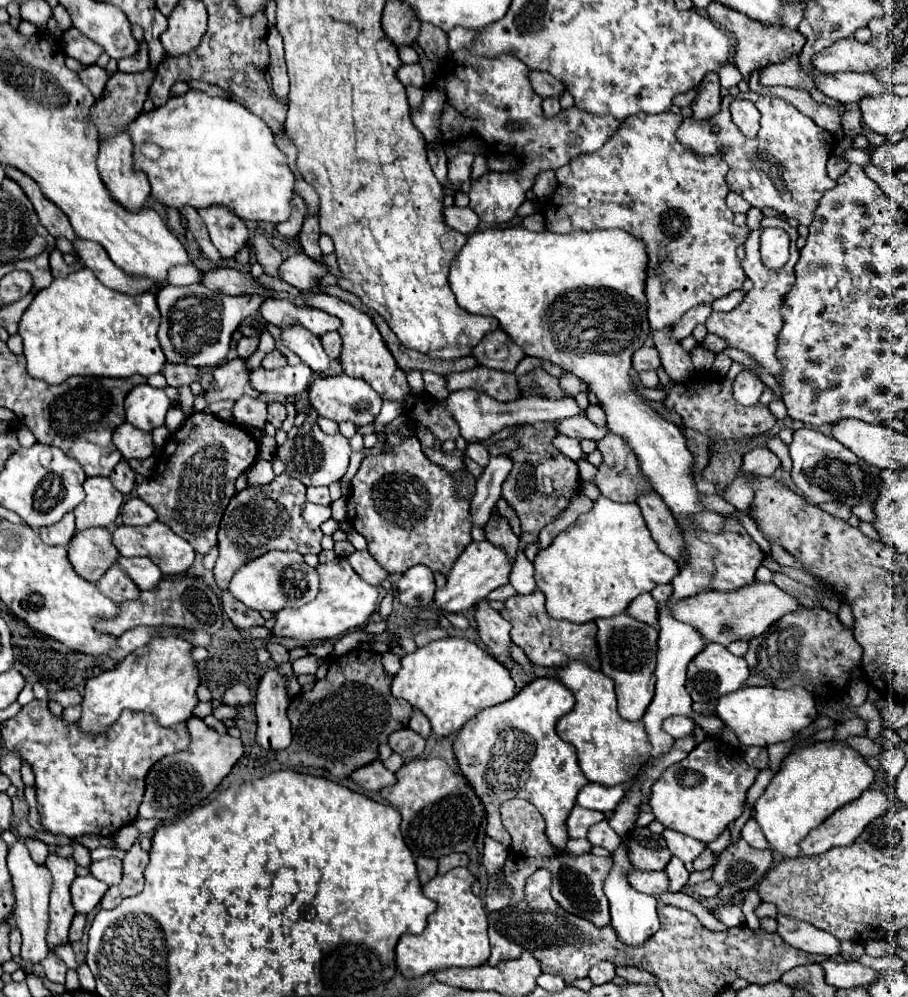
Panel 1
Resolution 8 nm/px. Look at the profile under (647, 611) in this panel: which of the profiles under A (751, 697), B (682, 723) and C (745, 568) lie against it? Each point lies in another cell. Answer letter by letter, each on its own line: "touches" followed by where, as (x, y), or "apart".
A: apart
B: apart
C: apart

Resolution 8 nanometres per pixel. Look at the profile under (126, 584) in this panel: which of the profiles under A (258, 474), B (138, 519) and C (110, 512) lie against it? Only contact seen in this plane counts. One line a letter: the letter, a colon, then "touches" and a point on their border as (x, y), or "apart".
A: apart
B: apart
C: apart

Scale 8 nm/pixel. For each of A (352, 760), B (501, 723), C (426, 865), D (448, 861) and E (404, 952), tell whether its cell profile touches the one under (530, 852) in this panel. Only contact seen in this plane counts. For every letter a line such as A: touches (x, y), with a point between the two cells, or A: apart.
A: apart
B: touches (538, 811)
C: apart
D: apart
E: touches (483, 905)

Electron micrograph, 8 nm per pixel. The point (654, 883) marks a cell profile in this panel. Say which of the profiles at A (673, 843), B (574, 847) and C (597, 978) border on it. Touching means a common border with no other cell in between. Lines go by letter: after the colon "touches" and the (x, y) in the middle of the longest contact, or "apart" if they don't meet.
A: apart
B: apart
C: apart

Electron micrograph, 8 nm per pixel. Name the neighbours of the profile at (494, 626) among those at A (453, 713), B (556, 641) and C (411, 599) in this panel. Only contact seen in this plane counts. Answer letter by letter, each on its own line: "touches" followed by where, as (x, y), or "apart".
A: touches (494, 657)
B: touches (508, 623)
C: apart

